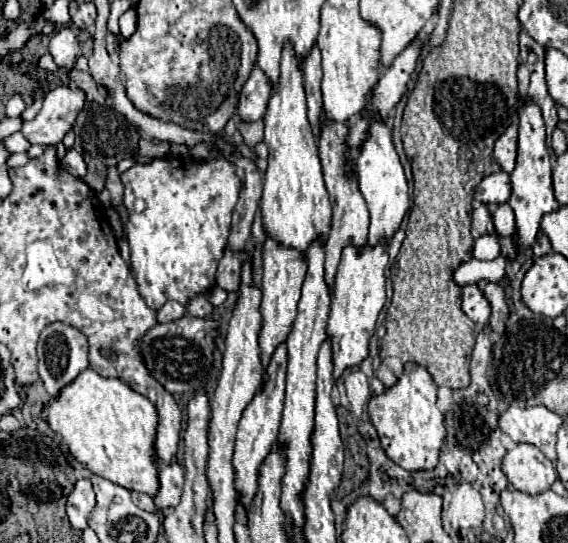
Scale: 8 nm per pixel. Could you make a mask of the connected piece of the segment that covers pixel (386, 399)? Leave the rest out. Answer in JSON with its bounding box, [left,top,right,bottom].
[369,363,445,471]

